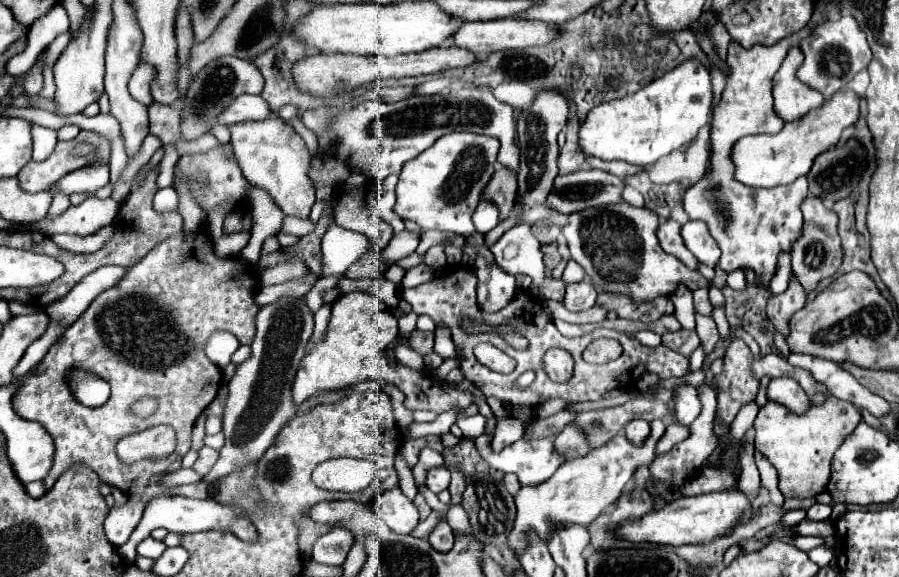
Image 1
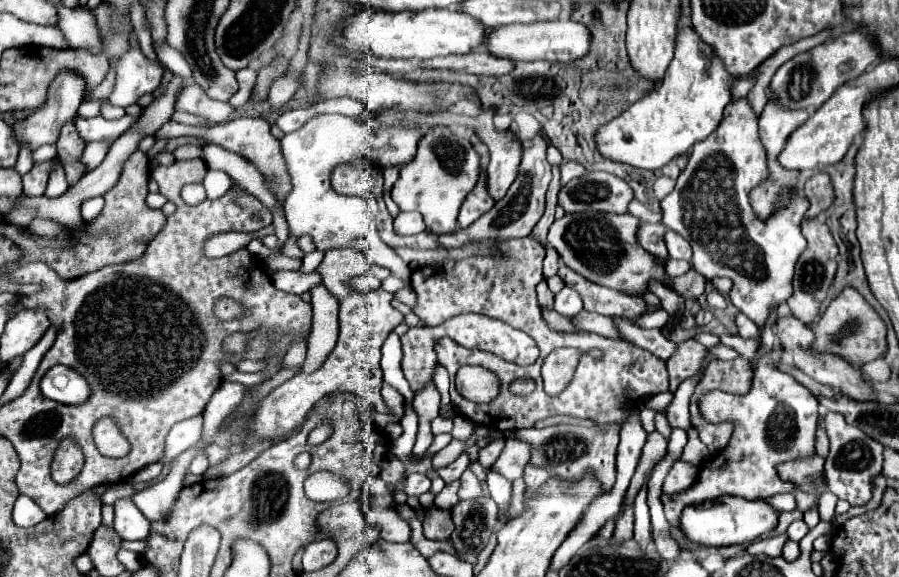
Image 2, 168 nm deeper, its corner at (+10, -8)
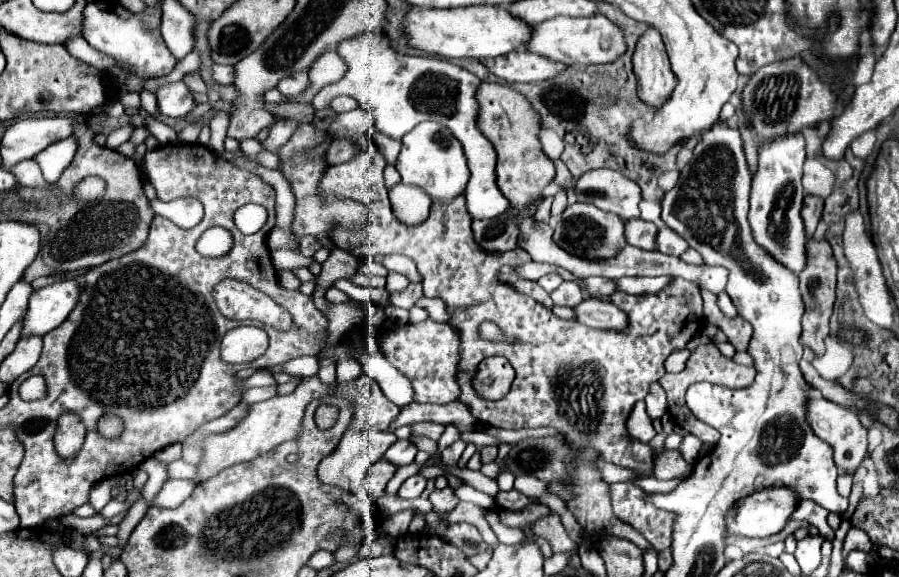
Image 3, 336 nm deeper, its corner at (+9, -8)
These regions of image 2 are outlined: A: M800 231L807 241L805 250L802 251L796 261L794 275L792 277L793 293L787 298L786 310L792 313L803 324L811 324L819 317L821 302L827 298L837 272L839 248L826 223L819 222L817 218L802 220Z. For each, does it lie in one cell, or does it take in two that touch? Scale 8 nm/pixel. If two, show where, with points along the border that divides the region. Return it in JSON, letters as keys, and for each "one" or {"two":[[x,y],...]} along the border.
{"A":"one"}

